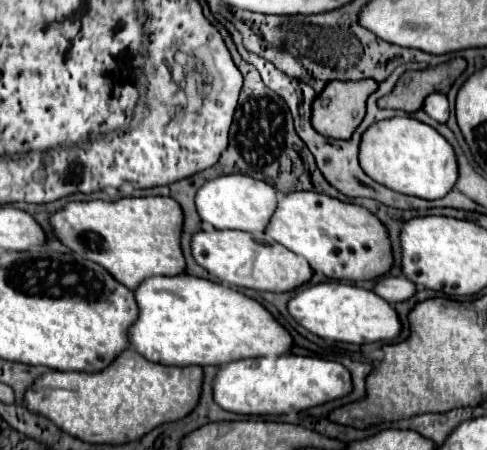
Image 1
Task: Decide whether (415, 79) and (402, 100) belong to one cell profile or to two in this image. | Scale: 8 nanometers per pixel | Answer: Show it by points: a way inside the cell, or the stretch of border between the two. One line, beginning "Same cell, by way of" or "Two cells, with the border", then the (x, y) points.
Same cell, by way of (410, 90)

